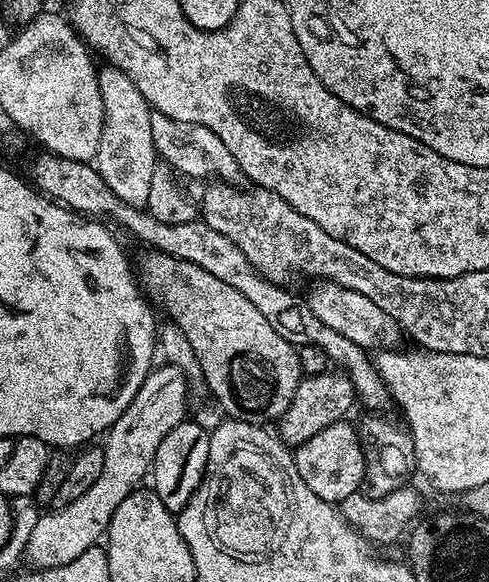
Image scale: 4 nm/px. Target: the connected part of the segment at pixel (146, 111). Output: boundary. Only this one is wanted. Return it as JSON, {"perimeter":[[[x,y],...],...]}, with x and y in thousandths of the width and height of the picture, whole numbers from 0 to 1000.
{"perimeter":[[[211,112],[198,122],[198,132],[204,165],[211,167],[211,220],[204,222],[202,253],[188,284],[245,344],[290,361],[303,351],[303,316],[311,316],[311,296],[327,284],[325,265],[311,244],[311,184],[294,172],[286,151],[270,144],[245,115]]]}

